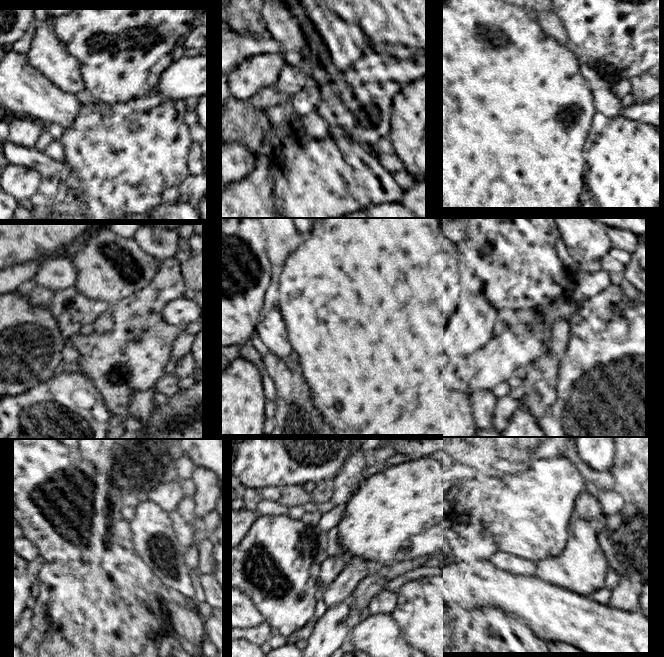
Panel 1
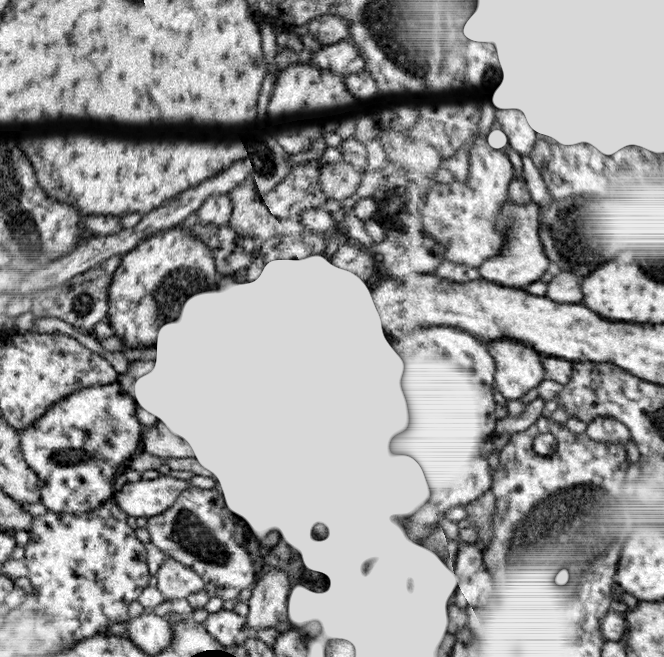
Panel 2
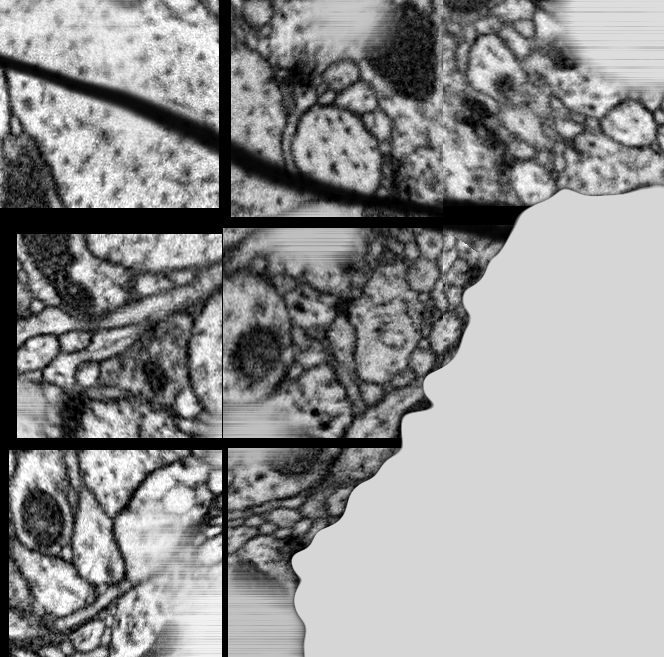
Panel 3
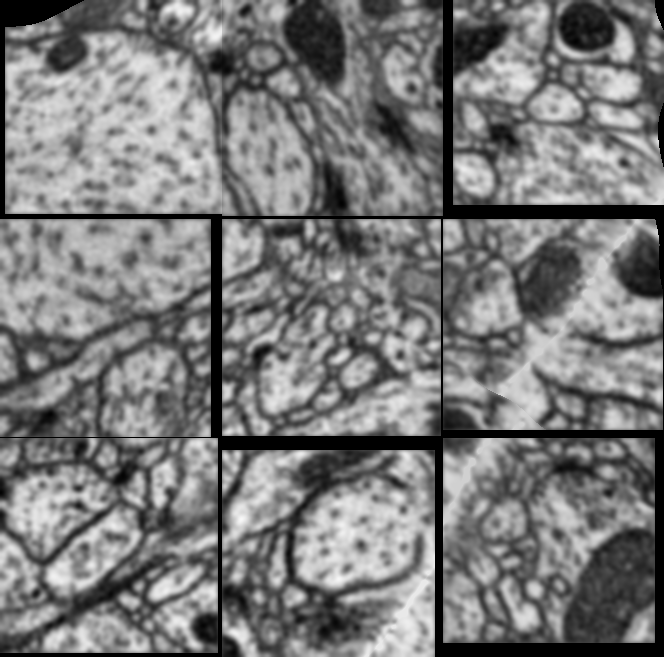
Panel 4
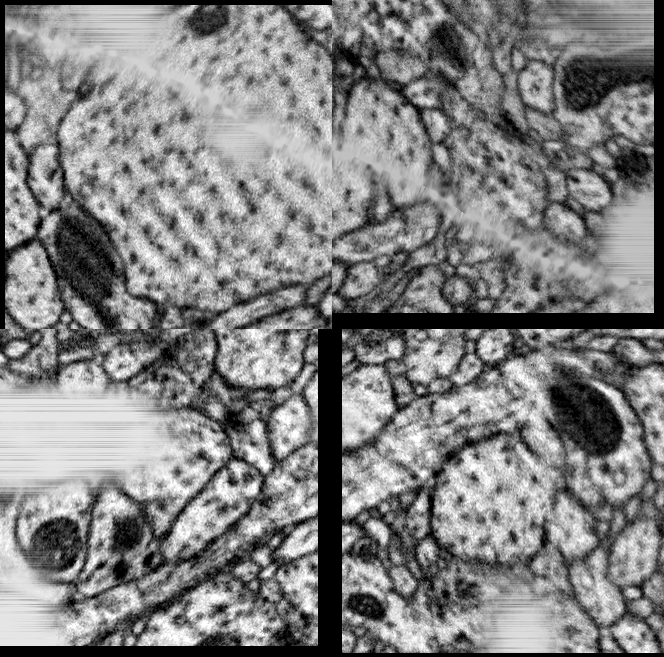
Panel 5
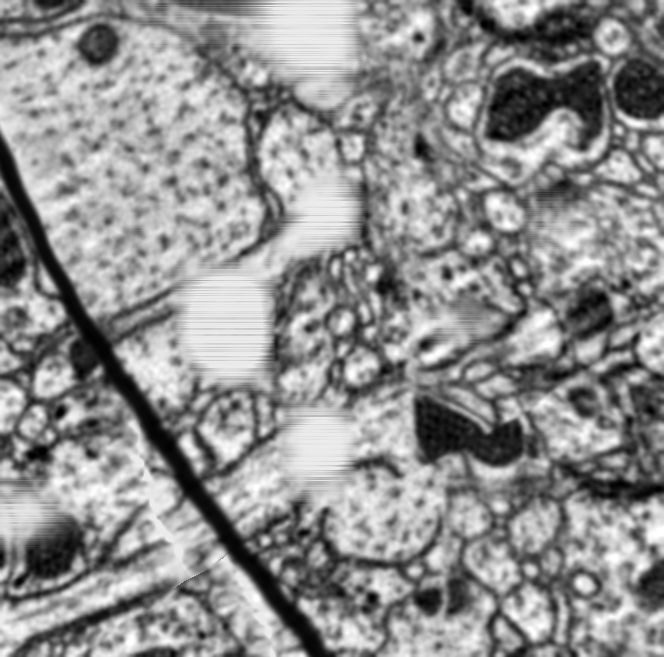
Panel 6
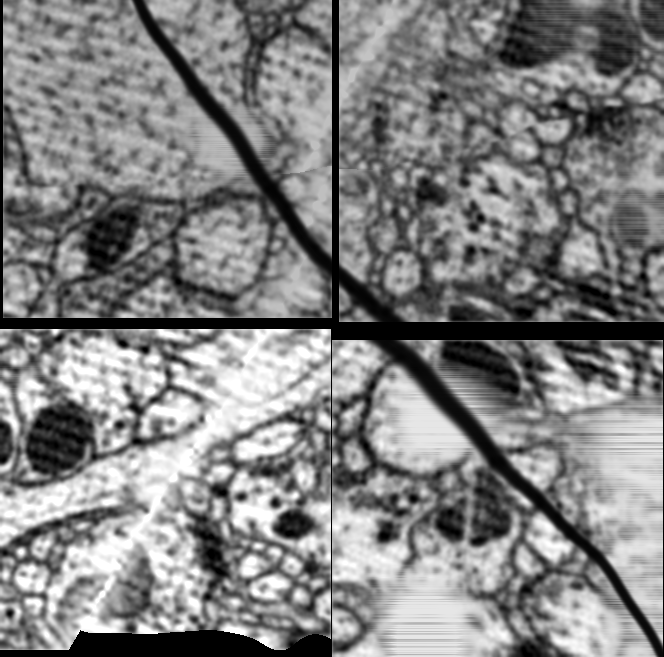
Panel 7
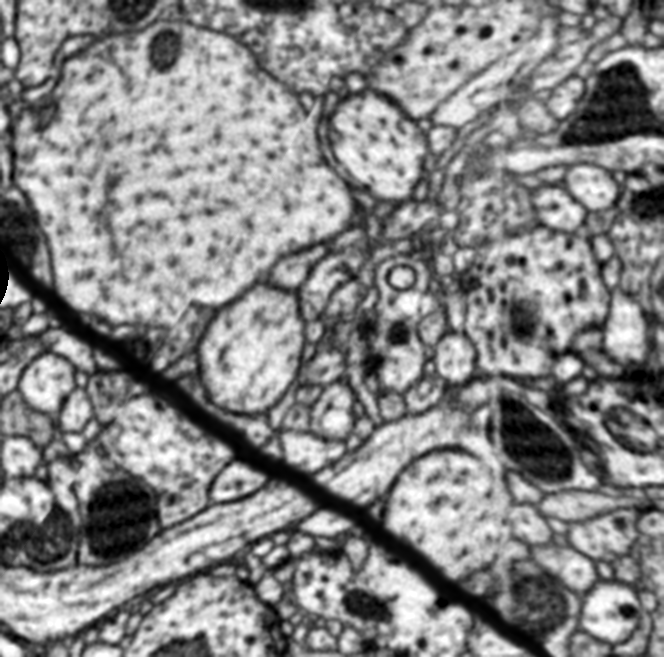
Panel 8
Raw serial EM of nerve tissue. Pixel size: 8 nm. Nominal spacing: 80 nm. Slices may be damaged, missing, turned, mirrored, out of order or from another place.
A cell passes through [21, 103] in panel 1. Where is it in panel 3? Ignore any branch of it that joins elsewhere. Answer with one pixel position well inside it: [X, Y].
[56, 589]

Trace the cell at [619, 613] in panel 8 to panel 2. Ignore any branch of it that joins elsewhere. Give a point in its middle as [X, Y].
[471, 581]

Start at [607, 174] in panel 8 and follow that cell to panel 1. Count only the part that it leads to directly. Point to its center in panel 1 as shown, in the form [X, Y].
[597, 446]

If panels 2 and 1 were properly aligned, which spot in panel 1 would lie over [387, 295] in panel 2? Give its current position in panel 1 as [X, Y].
[449, 570]

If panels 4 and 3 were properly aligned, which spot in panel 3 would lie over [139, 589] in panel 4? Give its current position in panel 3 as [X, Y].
[200, 548]

